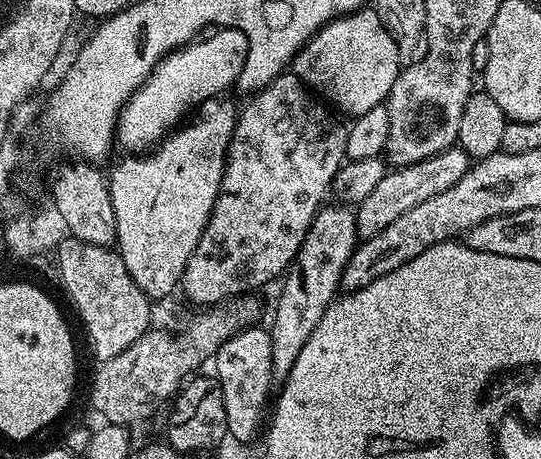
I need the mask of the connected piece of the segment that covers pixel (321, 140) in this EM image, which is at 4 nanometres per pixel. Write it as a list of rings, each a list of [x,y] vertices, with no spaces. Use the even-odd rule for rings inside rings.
[[[283,73],[276,76],[264,90],[253,92],[247,99],[250,100],[247,101],[246,108],[243,106],[238,112],[238,119],[234,123],[234,132],[230,138],[230,148],[226,150],[226,168],[222,174],[222,184],[218,190],[218,200],[214,205],[214,212],[211,213],[210,220],[206,222],[206,228],[202,231],[196,249],[192,249],[192,253],[188,257],[188,265],[182,274],[181,294],[186,294],[194,303],[202,303],[198,305],[218,305],[231,297],[240,297],[245,293],[253,292],[255,290],[253,287],[262,287],[265,283],[272,282],[274,278],[277,280],[296,257],[296,253],[312,225],[314,214],[319,207],[323,206],[325,199],[322,198],[328,195],[336,173],[342,168],[346,159],[347,128],[344,123],[342,127],[341,121],[337,119],[339,116],[325,102],[315,98],[310,87],[299,80],[295,74]]]

